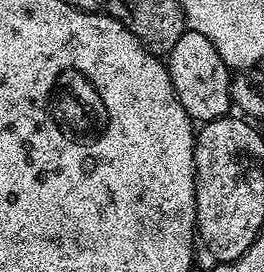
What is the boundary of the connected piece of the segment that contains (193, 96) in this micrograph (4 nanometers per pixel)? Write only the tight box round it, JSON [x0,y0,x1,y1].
[168,28,232,123]

